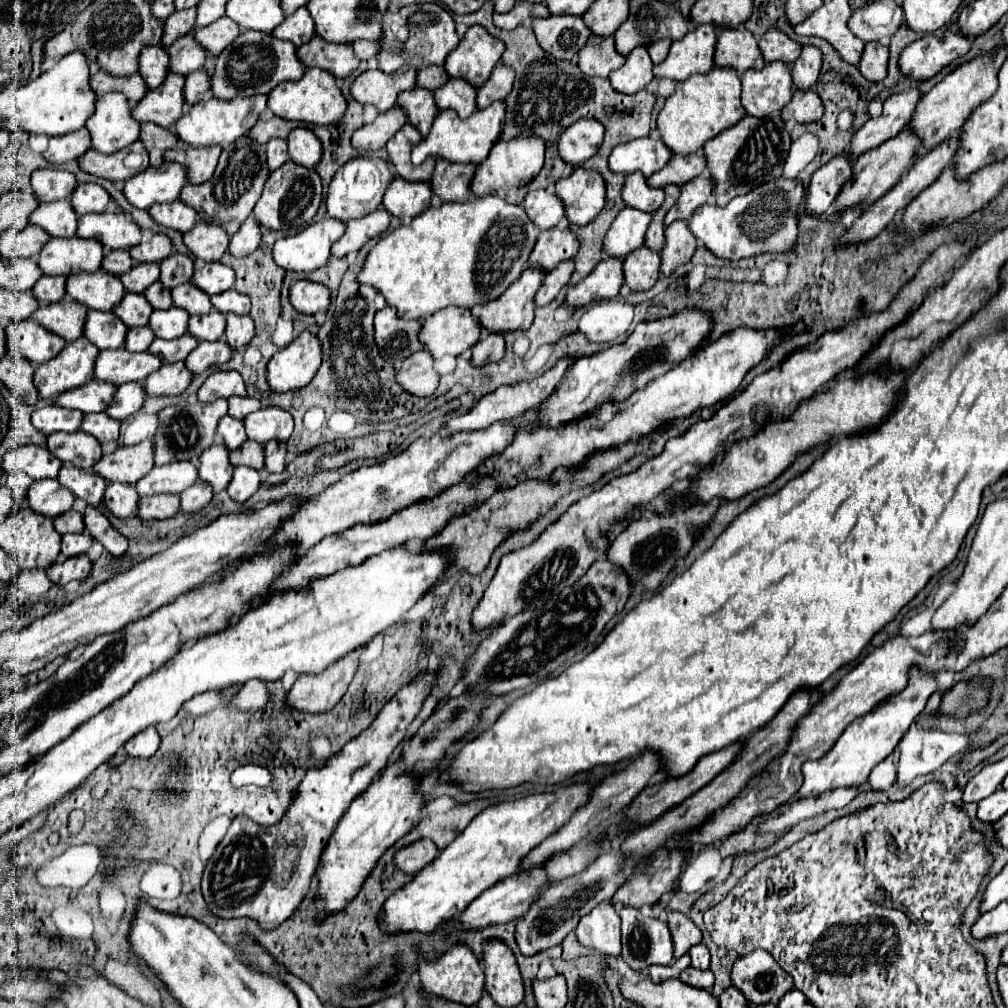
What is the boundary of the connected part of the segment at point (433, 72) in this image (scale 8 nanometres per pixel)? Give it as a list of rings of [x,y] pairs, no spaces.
[[[427,66],[427,68],[421,68],[421,70],[417,72],[417,82],[415,82],[415,86],[433,92],[433,90],[437,90],[439,86],[443,86],[447,80],[449,80],[449,76],[447,76],[445,68],[441,68],[441,66]]]

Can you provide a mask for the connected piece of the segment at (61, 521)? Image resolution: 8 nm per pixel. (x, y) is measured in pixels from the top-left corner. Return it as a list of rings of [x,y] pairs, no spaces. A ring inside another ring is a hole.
[[[71,508],[67,510],[65,514],[53,518],[53,526],[59,534],[67,534],[67,532],[83,532],[85,530],[85,524],[83,524],[83,518],[81,518],[81,512]]]

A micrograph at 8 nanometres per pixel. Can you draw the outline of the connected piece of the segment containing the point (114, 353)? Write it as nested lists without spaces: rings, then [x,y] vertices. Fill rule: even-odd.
[[[123,348],[119,350],[103,350],[95,360],[93,380],[109,382],[113,386],[121,386],[127,382],[143,382],[153,370],[161,366],[161,358],[141,352],[131,354]]]

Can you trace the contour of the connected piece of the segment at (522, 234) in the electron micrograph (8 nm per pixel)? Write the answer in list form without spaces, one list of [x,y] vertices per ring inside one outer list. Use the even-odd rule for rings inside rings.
[[[483,196],[475,202],[463,204],[441,204],[439,208],[429,208],[407,226],[399,226],[391,234],[383,236],[367,254],[357,282],[373,286],[385,296],[389,306],[395,306],[397,316],[403,320],[419,320],[445,306],[465,306],[489,302],[499,298],[527,268],[527,258],[535,246],[537,228],[527,218],[525,210],[515,204],[507,204],[499,196]]]

